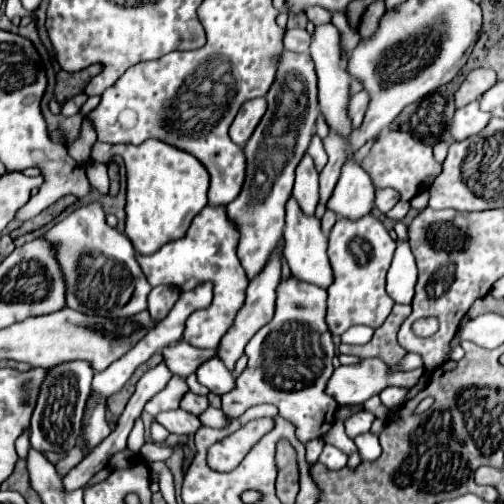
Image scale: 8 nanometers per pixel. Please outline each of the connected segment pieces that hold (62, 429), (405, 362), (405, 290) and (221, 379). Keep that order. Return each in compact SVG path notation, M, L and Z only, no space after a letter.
M69 361L47 369L47 375L41 383L41 391L37 397L37 405L31 417L31 445L37 451L55 451L69 453L75 447L79 435L79 421L85 401L91 393L93 369L87 361Z
M408 353L407 357L403 357L397 365L393 366L393 369L397 369L397 371L409 371L415 369L415 367L421 369L423 367L423 359L419 359L418 354Z
M399 241L393 263L387 273L387 293L395 303L409 305L415 295L415 283L417 283L415 257L409 249L409 243Z
M209 359L203 363L197 369L197 379L215 395L225 395L227 391L235 389L235 373L227 369L221 359Z

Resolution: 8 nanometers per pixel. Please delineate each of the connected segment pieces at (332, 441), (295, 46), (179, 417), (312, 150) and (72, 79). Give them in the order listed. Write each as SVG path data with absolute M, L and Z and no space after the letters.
M335 421L335 425L331 427L331 431L329 431L323 439L325 439L325 443L329 443L329 445L333 445L333 447L341 449L345 455L353 455L353 453L357 451L357 447L355 447L353 439L349 439L349 437L347 437L345 427L343 427L343 423L341 423L341 421Z
M289 29L285 35L285 49L305 53L311 45L311 33L307 29Z
M175 409L175 411L165 411L157 415L157 423L161 423L169 433L175 435L195 435L195 431L199 431L201 421L199 417L183 411L183 409Z
M317 134L313 136L307 153L310 154L315 168L320 173L328 161L328 156L324 150L322 140Z
M95 63L83 71L77 73L67 73L59 71L57 73L57 85L55 85L55 99L59 105L63 105L67 99L75 97L77 93L83 93L83 87L89 83L91 77L95 77L101 71L101 65Z

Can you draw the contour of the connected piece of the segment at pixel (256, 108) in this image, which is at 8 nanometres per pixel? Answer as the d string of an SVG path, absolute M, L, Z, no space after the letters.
M257 97L253 101L243 103L243 107L239 109L239 113L229 129L229 137L233 139L233 143L243 147L249 141L249 137L253 135L255 127L261 121L261 117L265 115L265 109L267 109L267 103L263 97Z

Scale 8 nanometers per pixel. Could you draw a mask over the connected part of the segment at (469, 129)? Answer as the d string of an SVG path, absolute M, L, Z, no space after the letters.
M479 101L469 103L463 109L455 111L453 121L449 123L449 133L457 141L463 141L463 139L467 139L471 135L479 135L479 131L483 131L483 127L487 127L491 117L493 115L487 115L485 111L481 111Z

